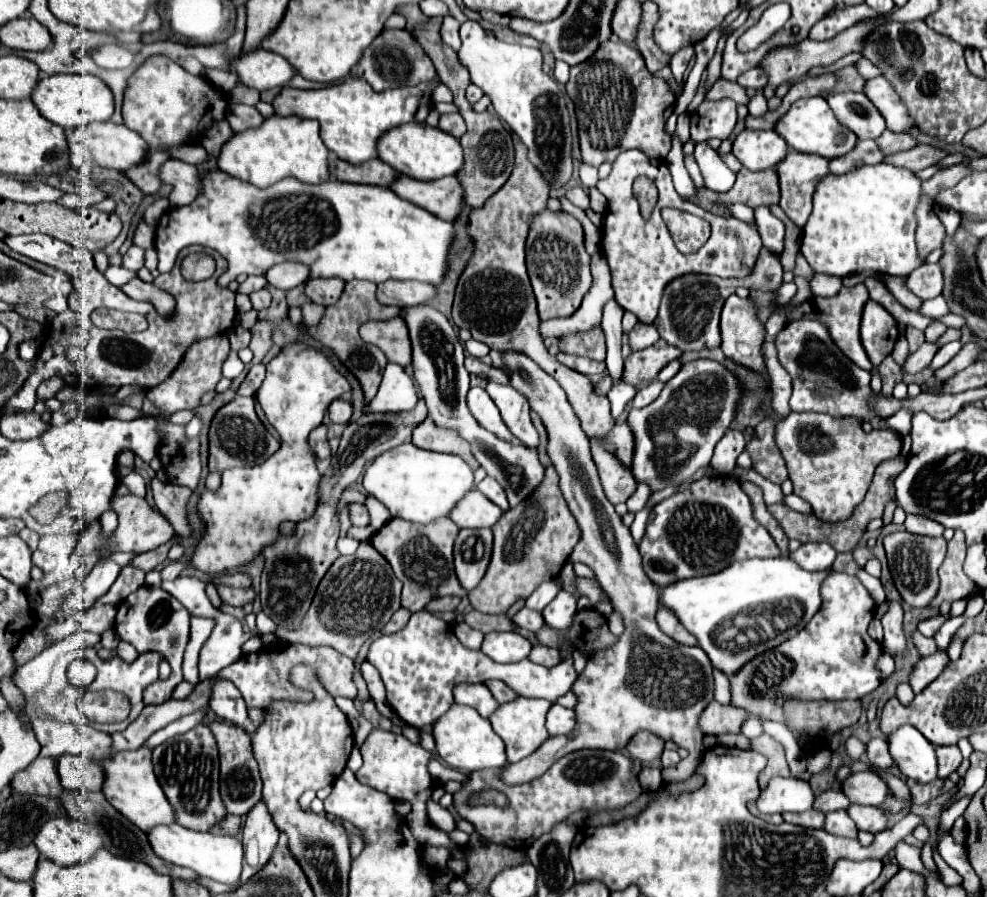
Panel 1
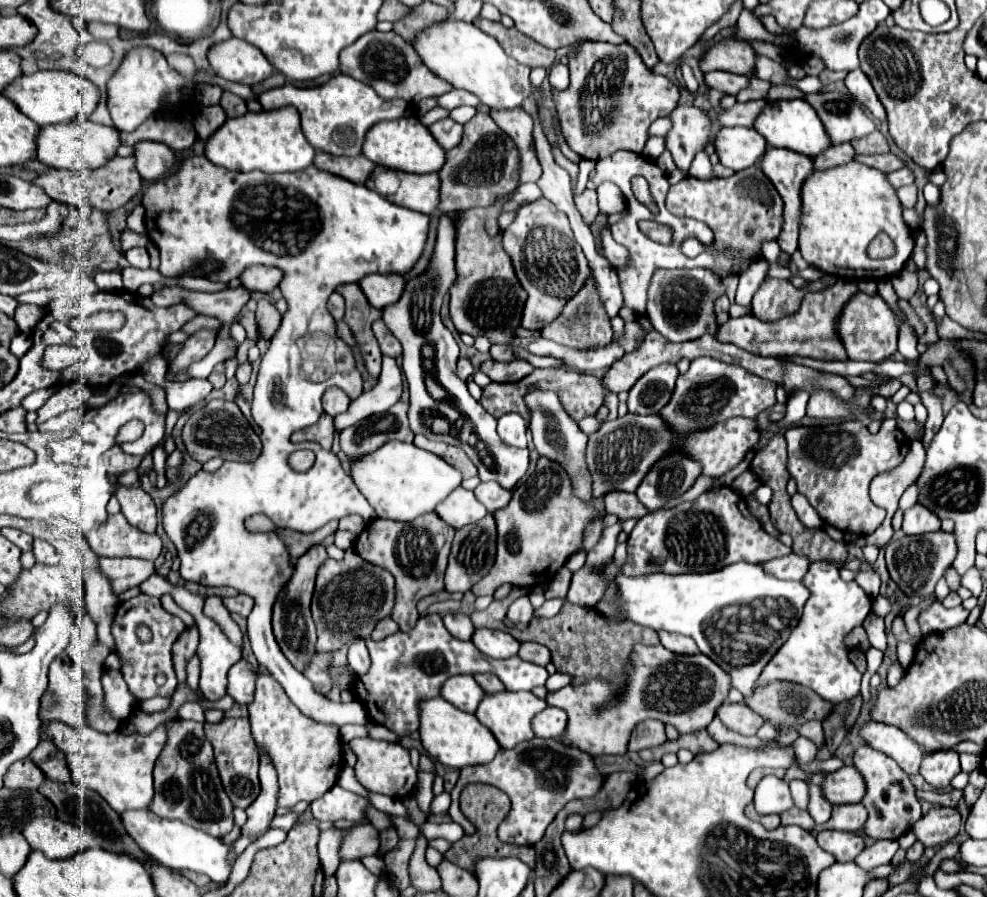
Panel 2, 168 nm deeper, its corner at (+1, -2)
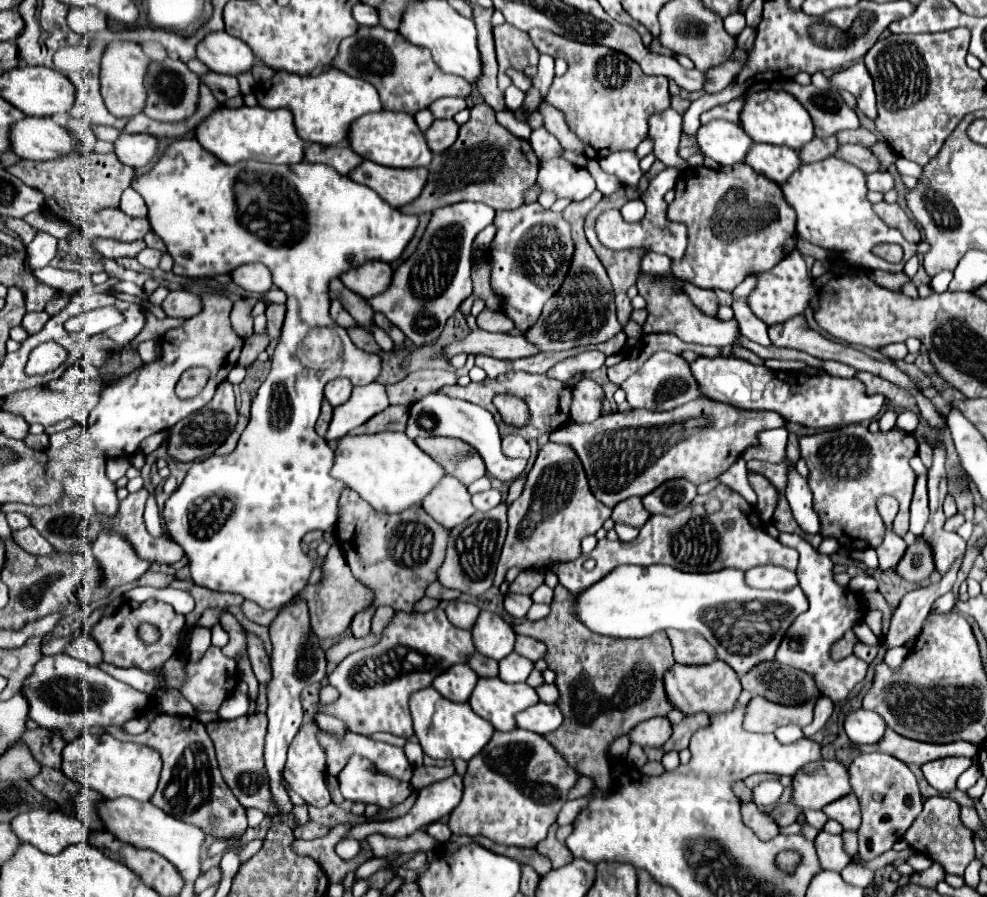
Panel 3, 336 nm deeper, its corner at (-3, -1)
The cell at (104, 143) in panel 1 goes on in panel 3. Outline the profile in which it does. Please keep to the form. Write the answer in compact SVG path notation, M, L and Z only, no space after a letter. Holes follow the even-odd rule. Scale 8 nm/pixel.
M24 117L10 127L10 151L20 159L44 161L56 155L76 153L78 139L66 127L56 125L50 117Z

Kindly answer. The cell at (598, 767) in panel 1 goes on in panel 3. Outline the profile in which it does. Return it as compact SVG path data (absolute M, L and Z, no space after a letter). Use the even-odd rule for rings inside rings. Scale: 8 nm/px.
M526 729L494 731L484 751L468 761L464 797L450 813L448 827L452 835L482 835L500 845L534 847L556 821L576 779L578 773L542 735Z

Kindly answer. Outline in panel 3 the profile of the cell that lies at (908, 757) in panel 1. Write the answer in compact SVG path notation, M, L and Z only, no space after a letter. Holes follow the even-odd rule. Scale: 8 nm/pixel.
M862 707L856 711L848 711L844 717L844 731L852 743L860 745L878 743L878 739L884 737L884 729L886 729L884 719L878 713L866 711Z

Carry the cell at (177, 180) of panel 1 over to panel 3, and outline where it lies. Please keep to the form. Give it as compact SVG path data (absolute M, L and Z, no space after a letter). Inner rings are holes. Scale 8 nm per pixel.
M122 133L114 141L114 155L118 157L120 163L136 169L136 167L146 165L154 157L156 147L158 147L158 141L152 135L146 135L146 133L136 133L136 135Z

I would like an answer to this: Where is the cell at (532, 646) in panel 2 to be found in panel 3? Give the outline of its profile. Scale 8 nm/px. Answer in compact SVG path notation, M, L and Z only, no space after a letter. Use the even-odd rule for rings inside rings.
M516 635L516 645L514 645L514 651L524 655L526 659L530 661L538 661L544 657L544 643L532 639L532 637L526 637L526 635Z

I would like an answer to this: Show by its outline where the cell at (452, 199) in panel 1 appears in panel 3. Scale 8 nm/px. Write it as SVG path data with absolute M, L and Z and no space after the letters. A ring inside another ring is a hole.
M362 161L348 177L360 185L376 191L388 205L404 207L412 203L424 189L428 171L424 167L416 169L394 169L382 167L372 161Z

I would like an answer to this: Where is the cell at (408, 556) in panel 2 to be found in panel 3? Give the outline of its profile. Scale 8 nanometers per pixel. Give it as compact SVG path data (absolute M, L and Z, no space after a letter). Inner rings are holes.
M346 489L338 501L336 539L354 577L374 593L372 607L390 605L394 611L412 611L414 603L424 597L426 587L436 581L436 571L444 561L448 529L440 527L420 505L402 513L380 513Z

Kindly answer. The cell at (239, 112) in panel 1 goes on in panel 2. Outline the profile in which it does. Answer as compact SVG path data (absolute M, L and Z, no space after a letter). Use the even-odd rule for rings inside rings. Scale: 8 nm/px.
M224 92L222 100L220 100L220 106L224 108L224 112L226 112L226 116L228 116L228 118L244 116L244 114L248 112L246 102L244 102L242 98L238 98L238 96L234 96L234 94L230 94L230 92Z

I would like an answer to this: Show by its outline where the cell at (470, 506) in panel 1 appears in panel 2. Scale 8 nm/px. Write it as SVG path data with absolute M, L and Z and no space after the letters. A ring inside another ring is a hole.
M460 486L442 504L438 504L436 514L440 514L444 522L458 530L462 526L480 522L488 514L488 510L484 508L484 504L478 502L474 492Z

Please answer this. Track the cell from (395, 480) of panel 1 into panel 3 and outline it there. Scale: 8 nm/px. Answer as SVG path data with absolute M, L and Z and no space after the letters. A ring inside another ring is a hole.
M372 433L372 435L346 435L338 441L334 451L334 465L330 475L342 481L348 489L356 491L364 501L368 501L376 511L384 513L400 513L412 505L420 505L420 499L428 495L428 491L446 475L446 471L426 455L406 433Z

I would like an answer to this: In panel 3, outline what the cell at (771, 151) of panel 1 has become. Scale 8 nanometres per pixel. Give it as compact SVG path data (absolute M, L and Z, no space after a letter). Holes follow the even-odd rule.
M720 119L700 125L696 141L702 153L714 159L718 165L734 165L744 161L744 155L752 147L752 139L740 125Z

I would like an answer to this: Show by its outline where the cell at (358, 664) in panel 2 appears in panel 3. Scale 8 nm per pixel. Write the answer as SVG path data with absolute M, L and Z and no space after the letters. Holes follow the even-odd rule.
M362 609L362 611L358 611L356 615L354 615L354 619L352 619L352 623L350 623L350 629L352 629L352 633L356 635L356 637L364 637L364 635L368 635L370 633L370 619L372 619L372 613L374 613L374 609Z

